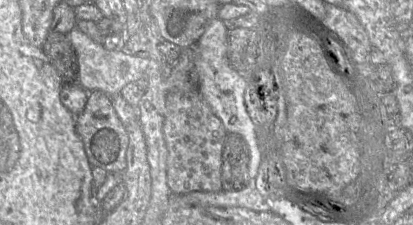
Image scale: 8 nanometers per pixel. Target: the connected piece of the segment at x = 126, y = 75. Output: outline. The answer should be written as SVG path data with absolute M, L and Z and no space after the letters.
M77 25L69 33L69 39L77 55L79 66L78 83L89 93L102 91L108 96L121 93L122 88L128 83L143 78L148 59L134 56L126 50L109 51L84 34Z

